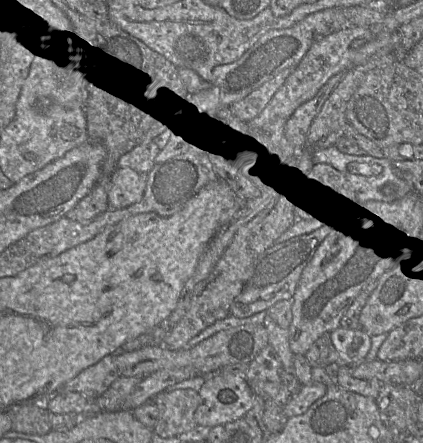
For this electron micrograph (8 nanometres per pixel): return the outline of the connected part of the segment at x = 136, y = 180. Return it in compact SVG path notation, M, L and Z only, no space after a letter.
M118 166L111 175L109 209L122 209L139 202L146 189L147 176L132 168Z

